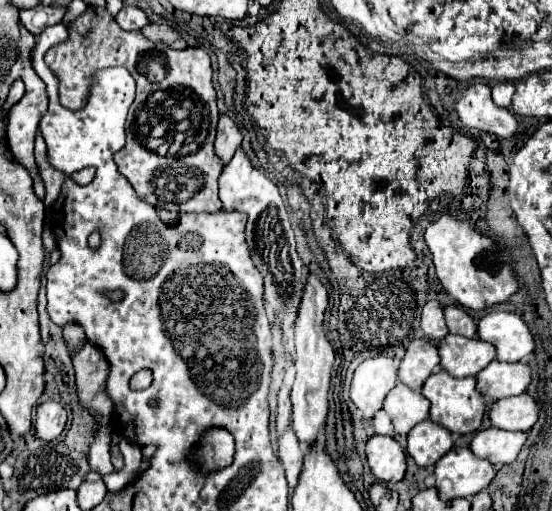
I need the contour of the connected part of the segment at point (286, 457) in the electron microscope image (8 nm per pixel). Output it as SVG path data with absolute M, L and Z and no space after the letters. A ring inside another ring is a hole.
M291 428L279 440L279 458L283 462L289 486L295 488L297 480L299 480L299 474L301 474L301 466L303 466L303 450L301 450L301 446L299 446Z

